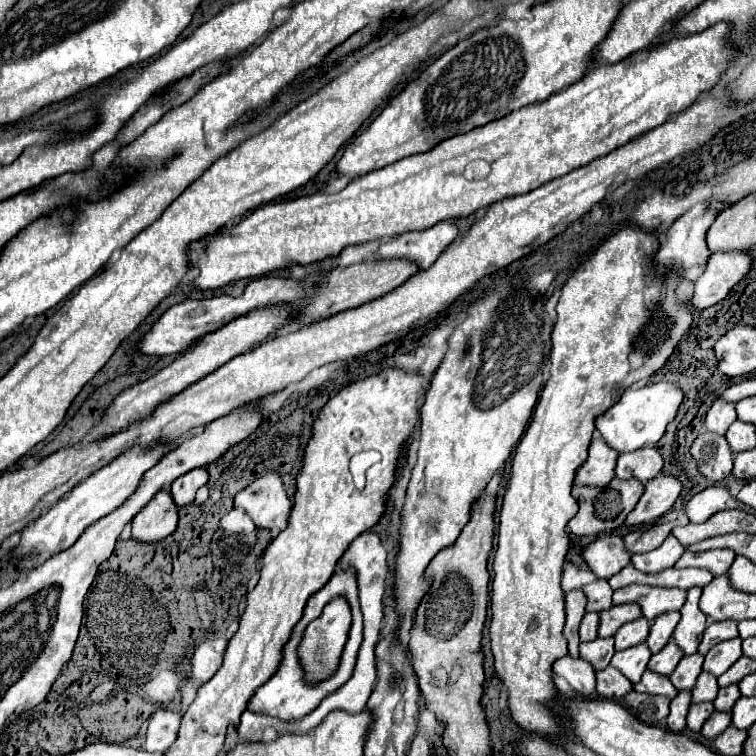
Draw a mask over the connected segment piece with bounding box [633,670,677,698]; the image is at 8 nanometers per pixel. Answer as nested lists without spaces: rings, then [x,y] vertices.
[[[645,670],[643,678],[639,684],[633,686],[637,692],[647,692],[647,694],[661,694],[667,698],[675,698],[677,688],[671,684],[671,680],[663,674],[655,674],[651,670]]]

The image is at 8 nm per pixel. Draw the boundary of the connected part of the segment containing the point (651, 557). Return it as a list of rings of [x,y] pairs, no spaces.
[[[671,534],[667,536],[667,540],[651,550],[651,552],[643,552],[643,554],[633,554],[631,556],[631,564],[643,572],[659,572],[659,570],[665,570],[665,568],[671,568],[679,556],[685,552],[685,548],[679,544],[679,540]]]

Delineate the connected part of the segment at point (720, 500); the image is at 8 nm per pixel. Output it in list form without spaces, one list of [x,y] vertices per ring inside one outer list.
[[[711,486],[711,488],[705,488],[703,492],[697,492],[685,504],[685,514],[689,516],[691,522],[699,524],[699,522],[709,520],[715,512],[721,512],[727,508],[739,508],[739,510],[755,514],[751,506],[745,506],[737,498],[733,498],[725,486]]]

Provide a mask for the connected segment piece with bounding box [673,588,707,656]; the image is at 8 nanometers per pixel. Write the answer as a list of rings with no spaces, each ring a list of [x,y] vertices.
[[[691,588],[687,592],[687,600],[681,608],[681,620],[679,620],[679,624],[675,626],[675,632],[673,632],[677,646],[683,648],[683,652],[687,656],[697,652],[699,638],[703,636],[703,630],[707,628],[707,618],[699,610],[701,592],[703,592],[703,588]]]

